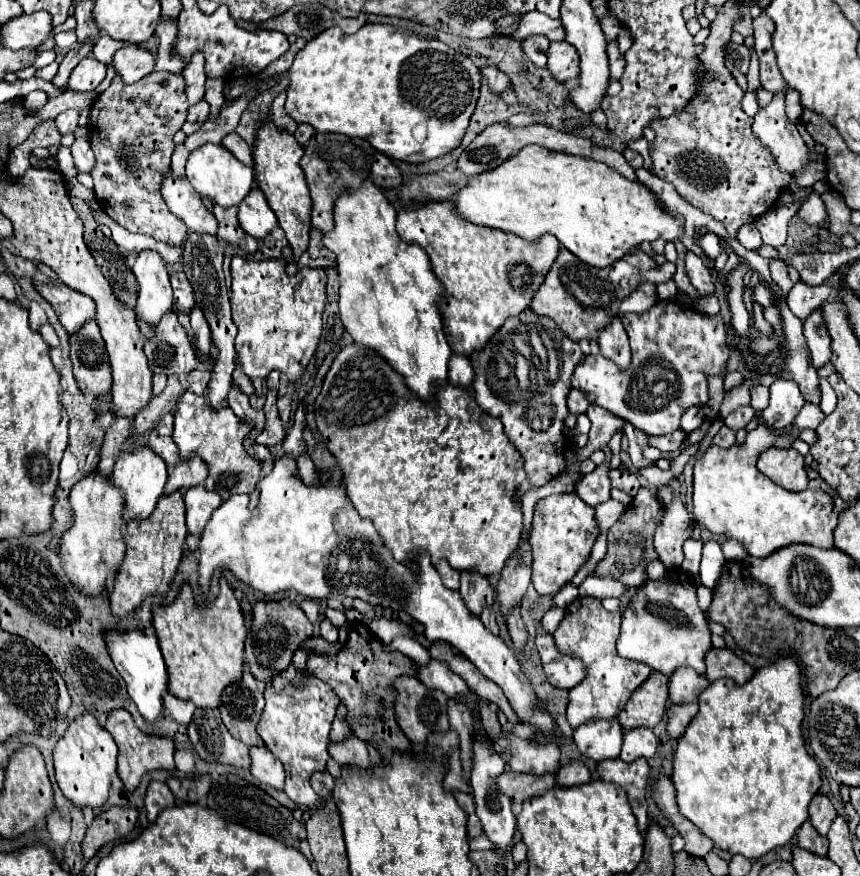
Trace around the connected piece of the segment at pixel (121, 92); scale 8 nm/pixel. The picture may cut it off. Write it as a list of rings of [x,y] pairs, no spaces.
[[[152,72],[134,84],[124,84],[120,76],[116,76],[110,88],[102,92],[92,104],[88,122],[88,138],[96,154],[96,166],[90,176],[94,178],[94,194],[96,200],[102,204],[102,210],[128,232],[152,236],[154,240],[160,240],[168,246],[182,246],[188,238],[184,222],[180,222],[166,208],[160,194],[162,180],[170,172],[170,156],[174,152],[172,138],[186,122],[186,112],[188,102],[184,94],[184,76],[172,72]]]

